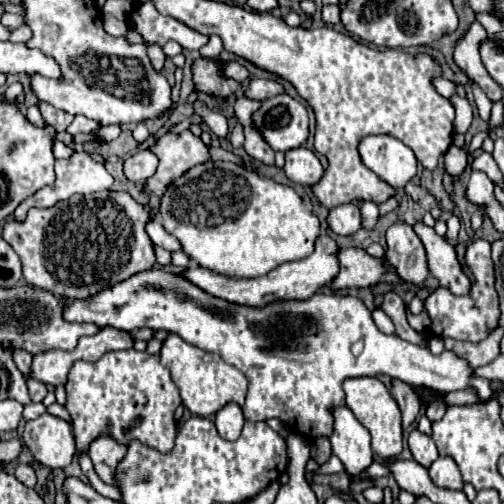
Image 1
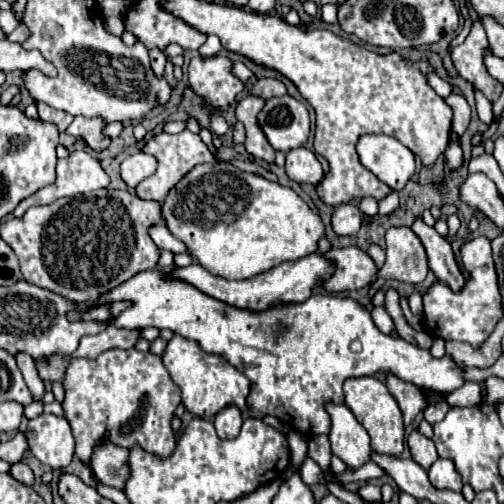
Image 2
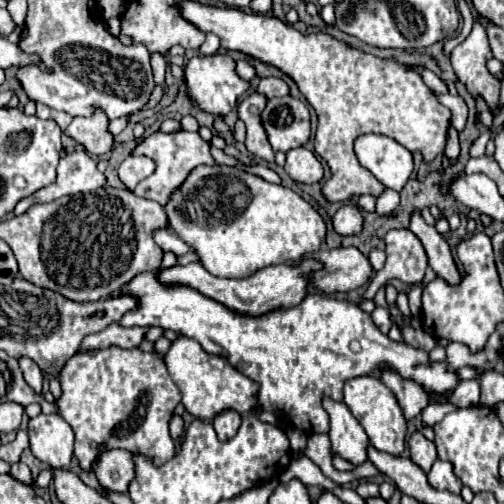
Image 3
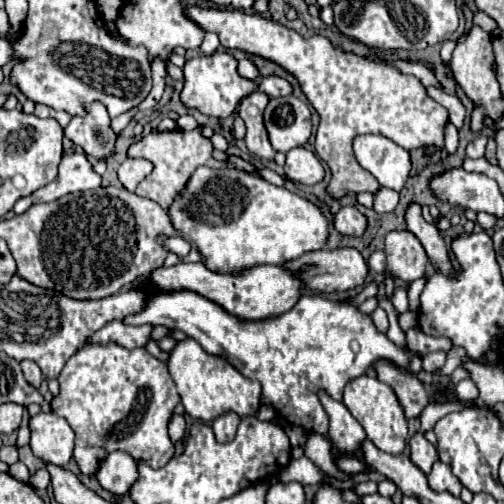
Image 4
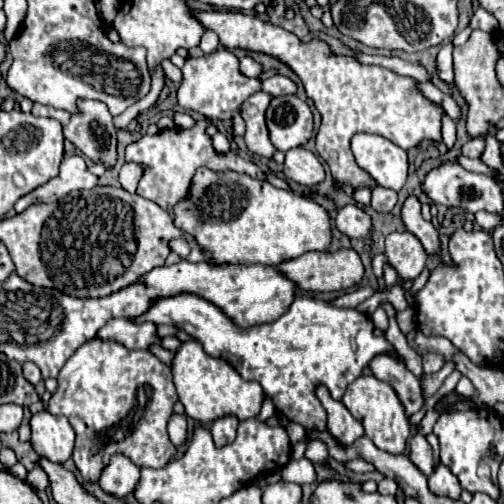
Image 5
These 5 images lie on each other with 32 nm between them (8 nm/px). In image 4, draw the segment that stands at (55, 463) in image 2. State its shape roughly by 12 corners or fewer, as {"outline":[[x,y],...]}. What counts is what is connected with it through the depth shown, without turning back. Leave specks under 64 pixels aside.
{"outline":[[40,412],[30,418],[30,448],[64,466],[74,432],[64,418]]}

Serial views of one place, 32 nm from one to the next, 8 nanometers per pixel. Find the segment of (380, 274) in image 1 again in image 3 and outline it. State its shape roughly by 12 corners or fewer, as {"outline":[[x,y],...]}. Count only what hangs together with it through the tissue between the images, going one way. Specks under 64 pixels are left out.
{"outline":[[322,248],[312,286],[326,294],[360,288],[372,272],[358,248]]}

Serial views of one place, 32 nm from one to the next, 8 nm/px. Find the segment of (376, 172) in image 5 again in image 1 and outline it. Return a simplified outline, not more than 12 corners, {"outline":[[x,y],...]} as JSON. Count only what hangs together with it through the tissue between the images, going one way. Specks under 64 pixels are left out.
{"outline":[[366,136],[364,166],[394,190],[416,174],[414,152],[392,136]]}

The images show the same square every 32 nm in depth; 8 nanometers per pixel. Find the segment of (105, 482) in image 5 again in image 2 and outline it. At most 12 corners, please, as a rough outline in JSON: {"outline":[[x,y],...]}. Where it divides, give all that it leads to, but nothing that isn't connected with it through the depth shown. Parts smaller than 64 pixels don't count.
{"outline":[[98,444],[92,470],[106,486],[124,490],[130,478],[126,448]]}

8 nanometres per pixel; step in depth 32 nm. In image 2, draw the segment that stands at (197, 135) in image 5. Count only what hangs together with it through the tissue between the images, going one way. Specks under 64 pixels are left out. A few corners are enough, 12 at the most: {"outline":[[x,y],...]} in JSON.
{"outline":[[190,130],[154,134],[140,152],[158,170],[136,194],[164,204],[168,192],[214,156]]}

